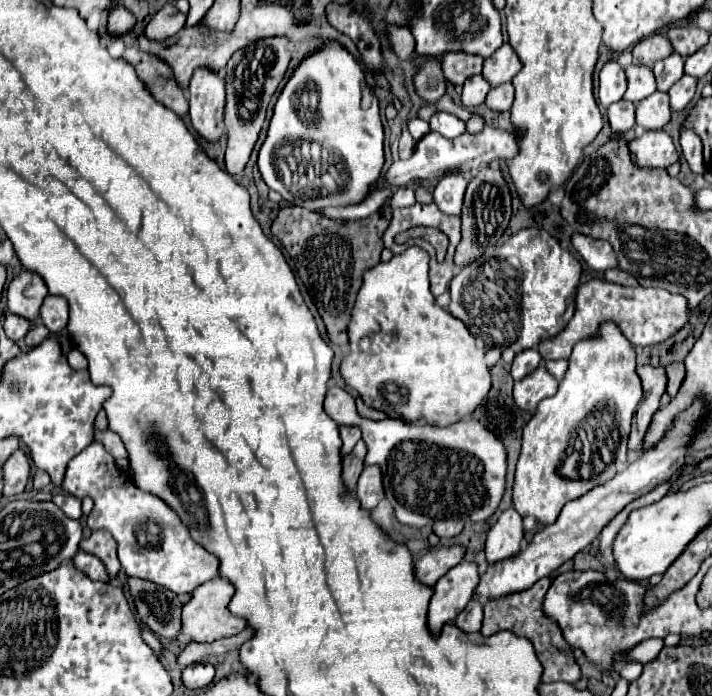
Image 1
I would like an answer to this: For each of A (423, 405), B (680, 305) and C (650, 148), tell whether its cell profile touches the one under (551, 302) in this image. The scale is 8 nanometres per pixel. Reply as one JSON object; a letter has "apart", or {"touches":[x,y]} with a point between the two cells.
{"A":{"touches":[466,326]},"B":{"touches":[562,329]},"C":"apart"}

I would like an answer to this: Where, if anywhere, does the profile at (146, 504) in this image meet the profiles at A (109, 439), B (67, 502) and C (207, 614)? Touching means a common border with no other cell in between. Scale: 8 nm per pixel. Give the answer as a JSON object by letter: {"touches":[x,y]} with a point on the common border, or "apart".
{"A":{"touches":[105,448]},"B":{"touches":[71,495]},"C":{"touches":[205,582]}}

